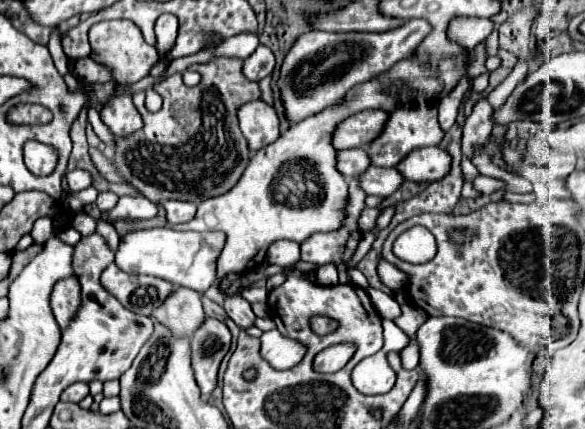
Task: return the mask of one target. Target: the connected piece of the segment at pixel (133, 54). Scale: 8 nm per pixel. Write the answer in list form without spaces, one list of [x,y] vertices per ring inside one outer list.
[[[101,21],[93,25],[88,33],[89,43],[91,45],[90,57],[97,63],[105,65],[111,69],[113,79],[117,79],[119,85],[131,85],[143,79],[149,69],[159,61],[157,49],[145,43],[141,31],[137,31],[135,23],[129,21]]]

